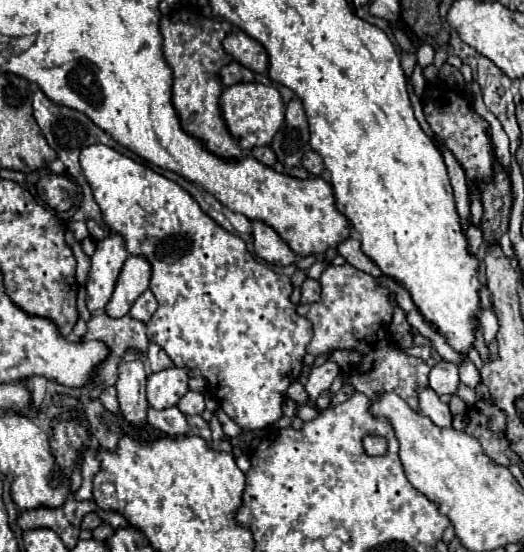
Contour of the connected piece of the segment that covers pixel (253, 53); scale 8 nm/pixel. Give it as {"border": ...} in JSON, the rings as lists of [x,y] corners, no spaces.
{"border":[[[242,30],[232,32],[224,40],[224,50],[236,62],[240,62],[242,66],[246,66],[246,68],[250,68],[258,74],[268,72],[268,52],[266,52],[266,48],[258,40],[250,38],[246,32],[242,32]]]}

